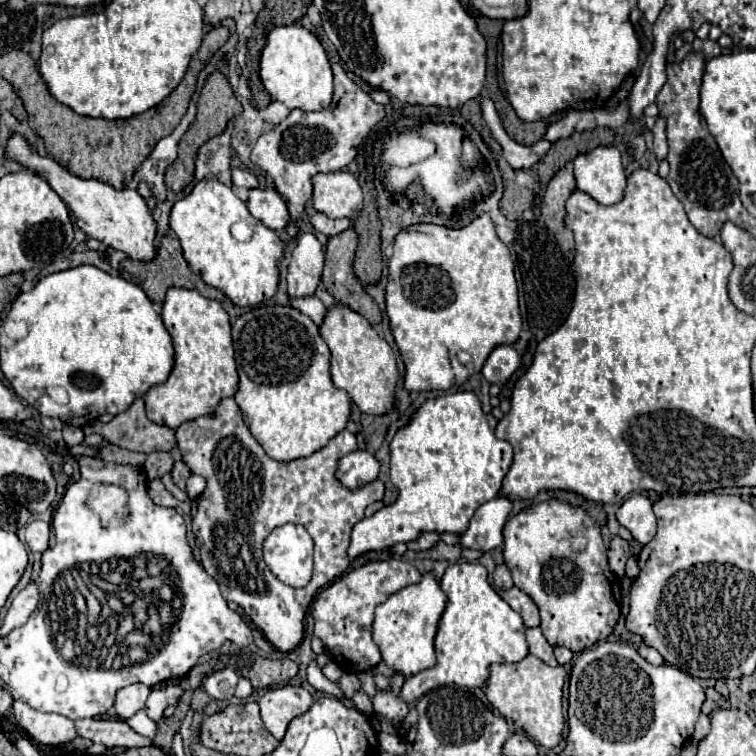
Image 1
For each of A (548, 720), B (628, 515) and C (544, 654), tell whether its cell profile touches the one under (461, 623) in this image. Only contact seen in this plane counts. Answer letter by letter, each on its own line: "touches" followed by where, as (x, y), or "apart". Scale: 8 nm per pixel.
A: touches (500, 663)
B: apart
C: touches (526, 641)

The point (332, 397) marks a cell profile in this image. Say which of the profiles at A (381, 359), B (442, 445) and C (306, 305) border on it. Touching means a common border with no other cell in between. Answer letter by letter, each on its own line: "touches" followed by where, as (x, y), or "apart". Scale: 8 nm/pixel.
A: touches (330, 365)
B: apart
C: touches (304, 314)

